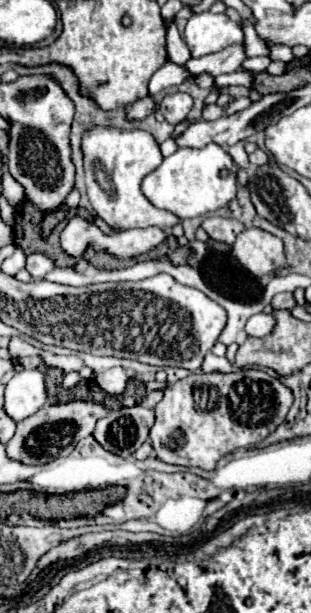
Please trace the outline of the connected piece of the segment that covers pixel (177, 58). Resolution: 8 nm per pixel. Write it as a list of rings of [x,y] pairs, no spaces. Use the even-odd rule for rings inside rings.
[[[170,22],[167,26],[166,50],[168,58],[170,58],[174,64],[186,64],[188,58],[190,58],[188,46],[179,34],[174,22]]]

